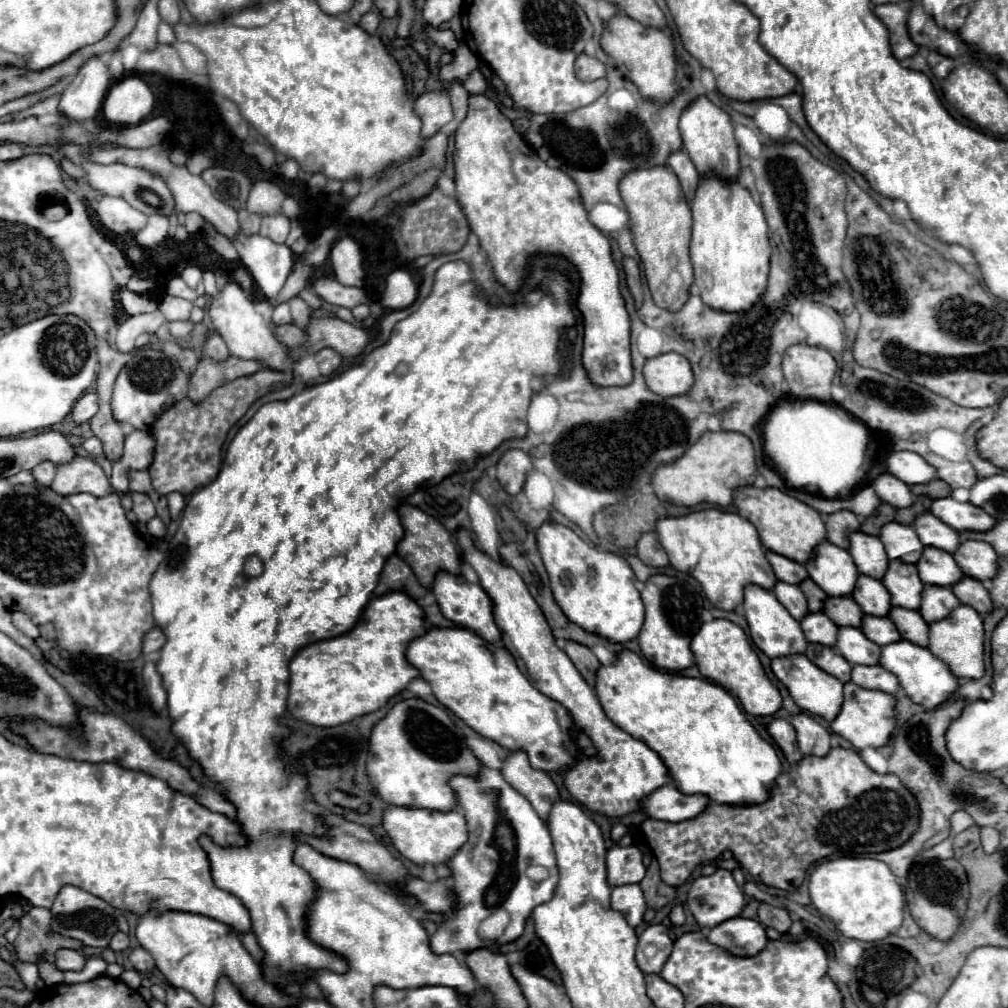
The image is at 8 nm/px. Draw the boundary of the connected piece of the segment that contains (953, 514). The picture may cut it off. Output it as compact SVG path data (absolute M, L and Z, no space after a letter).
M951 497L935 499L931 513L955 531L989 531L997 523L991 515L981 511L981 507L973 507L971 503L959 503Z

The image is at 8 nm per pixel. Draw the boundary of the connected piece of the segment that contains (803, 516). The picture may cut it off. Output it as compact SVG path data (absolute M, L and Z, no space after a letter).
M751 485L739 487L733 495L733 505L745 519L749 519L757 527L765 549L785 555L797 563L807 563L815 547L827 537L821 513L779 489L773 489L773 487L757 489Z

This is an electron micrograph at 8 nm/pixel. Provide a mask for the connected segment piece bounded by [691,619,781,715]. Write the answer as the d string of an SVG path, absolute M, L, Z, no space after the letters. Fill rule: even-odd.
M713 619L709 623L703 623L691 641L691 651L694 655L694 664L702 677L721 685L735 699L739 699L745 713L773 715L781 707L781 693L777 685L773 685L771 679L765 675L763 665L753 647L749 645L747 635L735 623L727 619Z

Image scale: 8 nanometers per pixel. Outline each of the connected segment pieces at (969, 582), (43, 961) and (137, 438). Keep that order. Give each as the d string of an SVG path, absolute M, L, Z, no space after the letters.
M963 577L963 581L953 585L951 589L953 589L953 593L957 595L957 599L963 605L971 605L981 615L987 615L987 613L993 611L993 603L991 603L989 591L981 581L971 579L971 577Z
M31 907L31 911L21 917L21 931L13 947L21 961L29 961L39 967L41 979L51 987L63 983L63 977L55 965L55 953L59 949L81 949L83 945L77 943L75 939L51 935L49 923L51 923L49 909Z
M133 431L125 437L123 455L113 461L111 485L115 491L127 491L129 473L137 469L147 469L153 461L155 439L149 431Z

